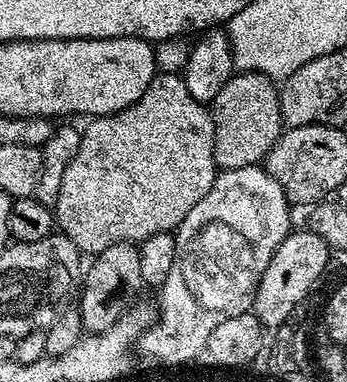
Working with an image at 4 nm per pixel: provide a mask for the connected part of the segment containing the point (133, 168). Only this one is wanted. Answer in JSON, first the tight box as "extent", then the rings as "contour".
{"extent":[52,73,214,256],"contour":[[[158,73],[148,85],[144,97],[114,115],[91,118],[82,131],[80,149],[64,169],[58,200],[52,208],[56,227],[78,246],[83,256],[99,255],[108,245],[123,241],[141,241],[164,231],[173,232],[192,205],[212,189],[214,166],[214,117],[203,104],[188,93],[185,78],[178,73]]]}

